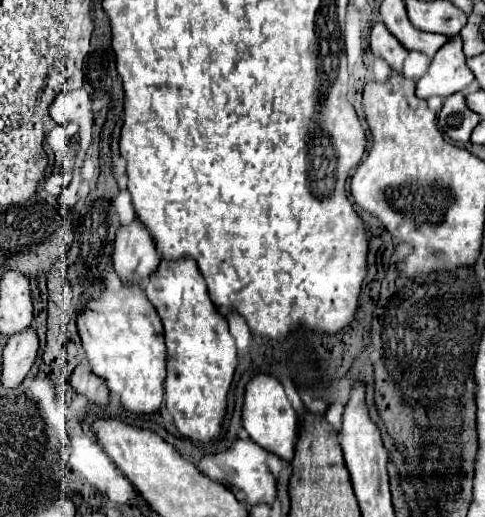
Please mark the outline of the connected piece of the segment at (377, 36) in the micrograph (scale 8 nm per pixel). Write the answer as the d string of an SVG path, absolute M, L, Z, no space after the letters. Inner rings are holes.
M376 22L370 30L370 50L384 58L392 70L402 72L402 62L408 56L408 50L400 46L400 42L390 34L390 30L384 26L384 22Z

